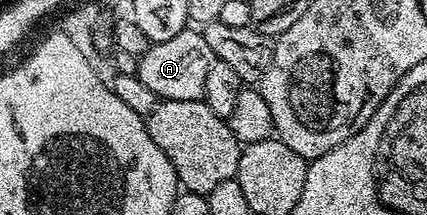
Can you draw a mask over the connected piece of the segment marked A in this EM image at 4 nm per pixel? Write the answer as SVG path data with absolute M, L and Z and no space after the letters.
M187 26L175 38L167 38L167 42L150 43L148 50L137 61L137 77L161 100L200 100L205 95L207 73L213 65L213 51L207 46L204 31Z

